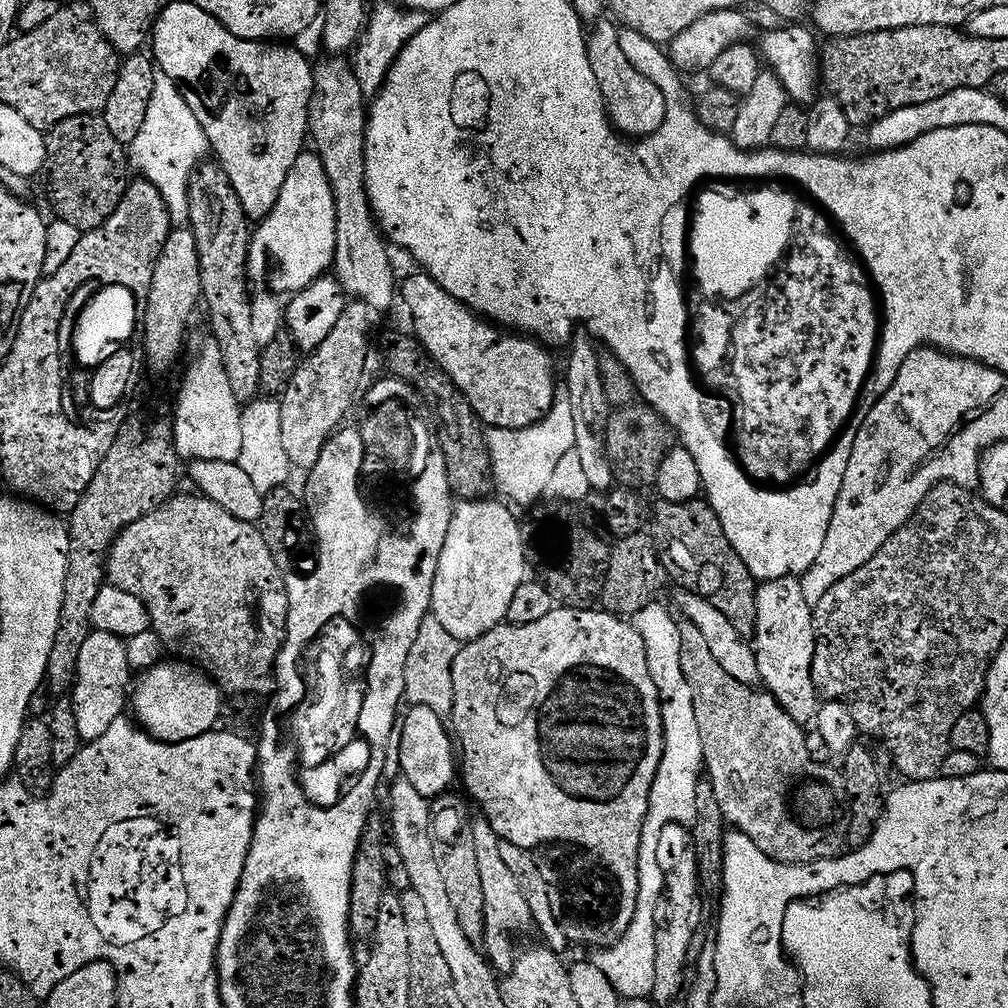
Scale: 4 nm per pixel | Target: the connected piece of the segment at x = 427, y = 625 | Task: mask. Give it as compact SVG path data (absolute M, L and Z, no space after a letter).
M430 614L424 619L421 628L418 629L418 638L414 638L414 646L406 658L404 700L411 707L434 710L434 714L438 714L441 718L451 717L454 706L454 662L458 658L461 647L461 641L456 640L454 634L450 634L450 630L446 630L446 626L442 626L442 622L438 622L436 616Z

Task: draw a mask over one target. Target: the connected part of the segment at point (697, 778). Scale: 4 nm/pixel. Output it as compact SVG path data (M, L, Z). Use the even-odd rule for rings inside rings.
M654 602L638 610L634 617L638 634L642 634L642 642L646 642L646 662L650 666L650 678L654 678L654 686L660 692L664 723L664 753L650 790L648 817L642 830L640 853L636 855L638 908L633 911L629 928L619 933L616 944L612 948L600 948L590 956L590 960L606 974L617 994L625 1000L648 1000L654 990L654 938L658 913L666 896L664 871L658 863L658 842L666 826L695 820L698 814L695 788L702 780L700 771L704 768L706 732L694 715L694 690L690 690L690 682L686 682L686 674L682 674L682 634L677 617L672 617L673 609L669 608Z

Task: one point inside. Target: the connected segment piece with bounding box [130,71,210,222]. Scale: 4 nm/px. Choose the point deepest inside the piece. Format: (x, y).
(171, 147)

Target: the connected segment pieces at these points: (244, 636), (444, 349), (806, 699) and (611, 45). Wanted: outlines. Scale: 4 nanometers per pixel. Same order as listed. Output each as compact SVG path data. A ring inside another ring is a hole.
M177 494L167 500L158 510L138 518L130 526L122 530L122 534L114 542L108 552L108 566L106 580L111 587L126 590L126 594L134 594L146 606L150 614L154 631L164 643L169 653L177 652L181 661L187 662L205 672L216 681L217 685L228 694L251 694L257 698L264 698L268 691L271 693L276 688L276 671L278 661L285 640L288 638L288 588L284 585L284 576L275 565L274 554L266 544L266 539L260 533L259 527L250 521L239 521L233 514L227 513L222 506L210 501L201 494L185 496Z
M416 270L413 276L408 276L405 280L403 277L402 304L403 300L412 315L411 331L416 339L432 357L432 361L452 379L454 386L462 390L462 394L478 414L481 424L488 428L522 430L546 418L556 401L558 368L552 365L552 356L548 353L551 351L539 340L505 330L489 322L462 302L458 302L458 298L446 294L439 282L423 270Z
M794 576L763 581L756 589L756 605L758 614L756 615L754 647L763 687L771 692L772 697L779 702L780 708L786 710L786 714L790 714L790 718L797 720L801 726L807 725L807 720L808 723L815 721L818 707L818 693L812 677L816 649L816 631L812 621L813 605L806 602L800 581Z
M608 18L591 25L586 36L588 57L590 66L594 66L594 78L598 78L598 86L608 106L612 127L625 137L643 138L654 134L664 125L664 120L668 118L668 107L660 85L650 82L646 74L638 74L638 70L631 66L619 41L620 31L621 29Z

